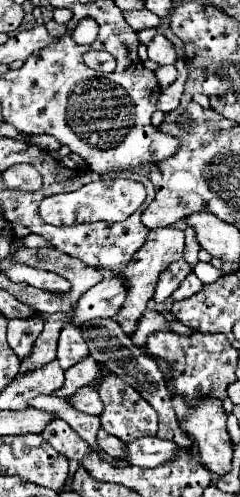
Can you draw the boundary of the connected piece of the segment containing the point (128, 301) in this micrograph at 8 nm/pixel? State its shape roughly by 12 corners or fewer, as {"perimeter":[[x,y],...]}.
{"perimeter":[[151,230],[119,276],[127,298],[115,320],[127,336],[159,274],[183,256],[183,232]]}

